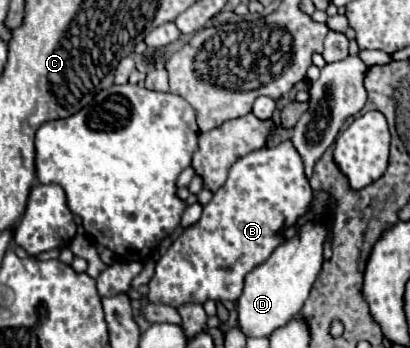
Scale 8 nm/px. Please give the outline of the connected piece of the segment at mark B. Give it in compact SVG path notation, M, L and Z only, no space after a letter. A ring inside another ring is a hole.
M290 141L280 143L274 149L260 149L248 153L238 159L230 167L228 181L214 193L212 201L204 207L198 223L188 227L176 241L174 247L168 249L168 255L162 255L156 265L156 273L150 279L148 301L150 303L166 303L172 307L180 307L184 303L204 303L208 297L214 301L236 301L242 293L246 275L260 263L264 263L270 253L284 241L282 231L296 223L310 205L312 191L308 179L302 169L302 159Z

